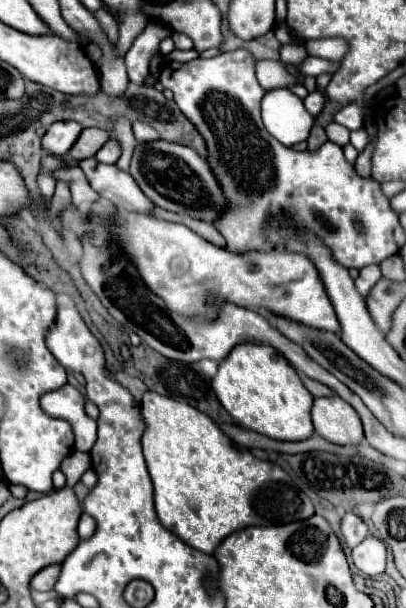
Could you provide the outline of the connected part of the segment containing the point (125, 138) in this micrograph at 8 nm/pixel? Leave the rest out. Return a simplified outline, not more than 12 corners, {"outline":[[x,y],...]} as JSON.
{"outline":[[118,118],[114,138],[122,146],[116,166],[128,172],[136,138],[128,120]]}

